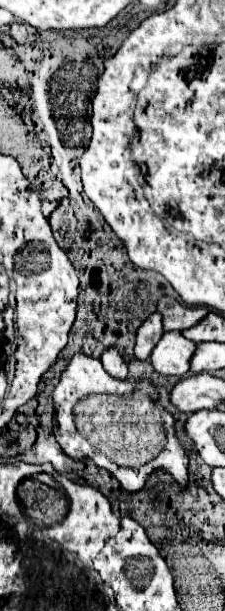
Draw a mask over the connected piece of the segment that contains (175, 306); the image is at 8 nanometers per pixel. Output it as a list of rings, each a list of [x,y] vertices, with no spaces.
[[[163,297],[157,305],[157,311],[163,315],[165,331],[185,331],[197,325],[201,319],[209,315],[209,307],[189,307],[179,303],[173,297]]]

